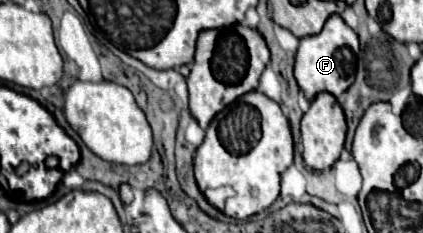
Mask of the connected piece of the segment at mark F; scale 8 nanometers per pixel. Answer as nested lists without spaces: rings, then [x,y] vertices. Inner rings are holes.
[[[331,16],[323,30],[315,36],[301,38],[295,54],[295,80],[307,100],[313,100],[321,92],[329,92],[339,98],[355,82],[355,64],[361,52],[357,34],[343,22],[341,16]]]

